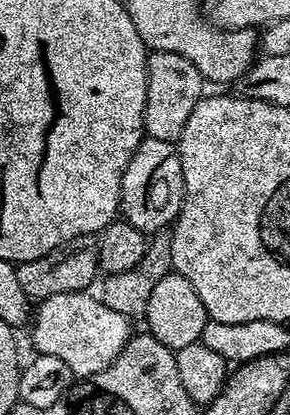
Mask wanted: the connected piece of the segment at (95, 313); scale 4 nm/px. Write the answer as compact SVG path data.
M89 291L52 294L52 298L37 305L32 316L34 329L31 330L30 336L34 339L33 351L43 356L60 358L60 362L65 362L78 378L95 376L97 372L108 367L118 357L120 350L124 350L132 335L131 321L126 320L124 314L116 314L116 310L108 310L108 306L104 306L97 295L90 295Z

